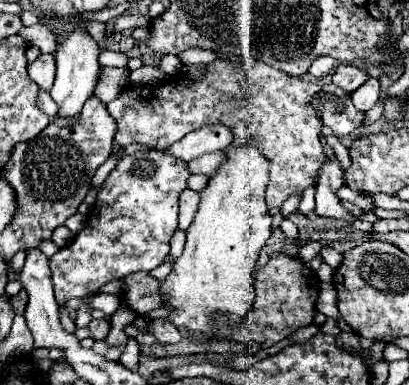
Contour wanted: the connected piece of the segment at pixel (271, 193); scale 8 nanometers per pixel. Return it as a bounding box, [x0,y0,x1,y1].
[106,60,326,208]

